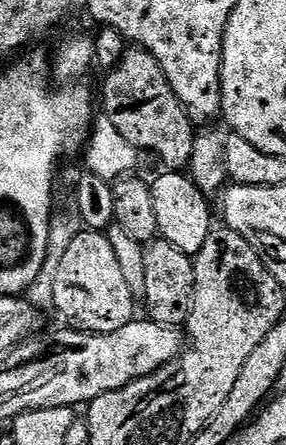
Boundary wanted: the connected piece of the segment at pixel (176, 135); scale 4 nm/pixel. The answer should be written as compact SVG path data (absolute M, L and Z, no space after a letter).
M137 46L127 47L122 53L122 60L116 67L105 73L106 81L102 84L101 111L112 120L112 125L123 134L124 138L138 149L139 153L154 152L154 156L166 170L186 170L190 166L192 146L196 135L196 125L184 110L184 106L176 98L172 86L168 86L168 78L164 78L164 70L152 54Z

